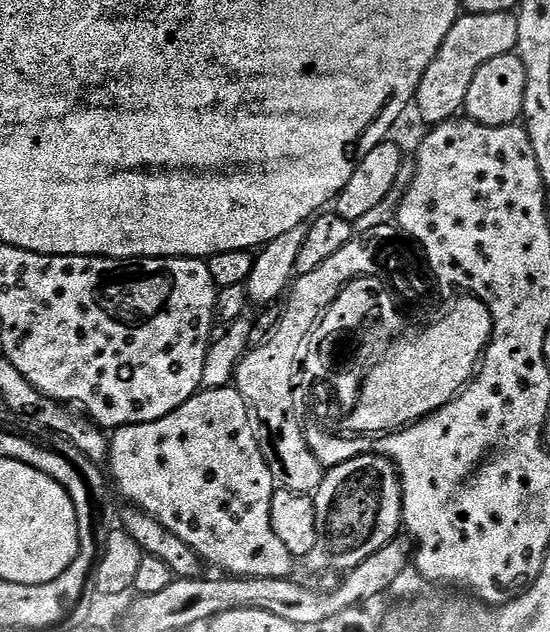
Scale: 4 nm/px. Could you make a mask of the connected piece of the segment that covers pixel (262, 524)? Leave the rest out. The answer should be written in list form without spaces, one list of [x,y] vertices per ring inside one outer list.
[[[235,386],[224,388],[204,388],[185,402],[178,406],[166,418],[158,418],[154,422],[145,424],[127,424],[125,428],[117,428],[111,433],[108,445],[107,467],[110,470],[110,480],[122,495],[125,496],[129,505],[140,508],[146,515],[157,519],[170,533],[178,538],[200,556],[205,565],[213,564],[216,568],[221,568],[221,573],[230,576],[253,576],[254,578],[289,578],[293,575],[292,564],[294,558],[290,550],[286,550],[286,545],[278,539],[278,534],[274,534],[274,526],[270,518],[270,506],[278,487],[274,474],[270,474],[270,466],[266,466],[266,458],[262,458],[262,450],[258,446],[256,431],[252,425],[251,414],[248,404],[242,398],[242,394]]]

